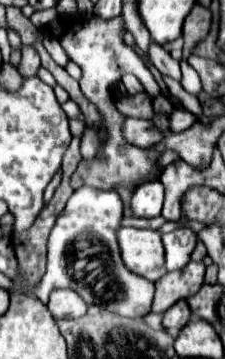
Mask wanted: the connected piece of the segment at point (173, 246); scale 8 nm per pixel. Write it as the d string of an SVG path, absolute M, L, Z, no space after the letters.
M176 229L172 233L162 235L164 251L166 251L166 269L182 269L196 247L196 233L190 229Z

